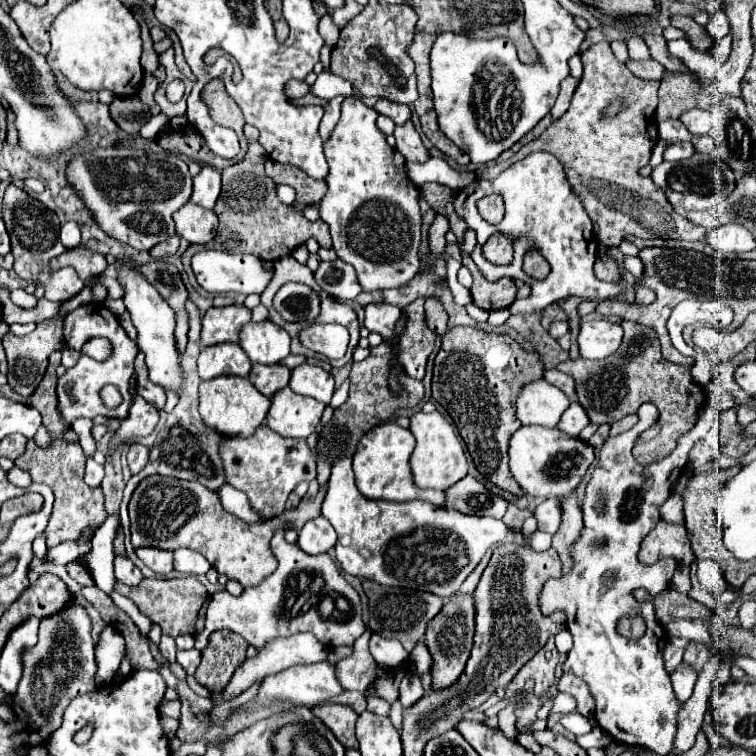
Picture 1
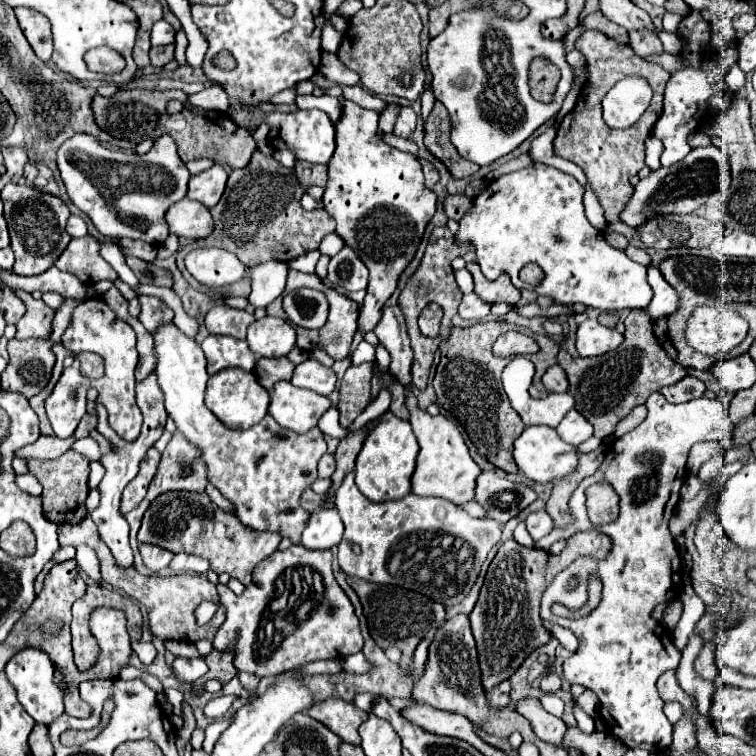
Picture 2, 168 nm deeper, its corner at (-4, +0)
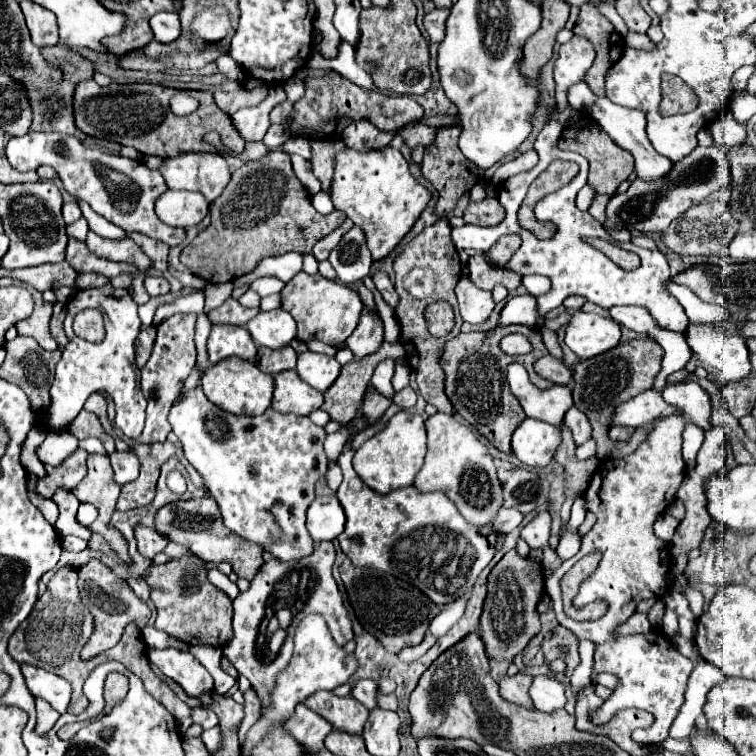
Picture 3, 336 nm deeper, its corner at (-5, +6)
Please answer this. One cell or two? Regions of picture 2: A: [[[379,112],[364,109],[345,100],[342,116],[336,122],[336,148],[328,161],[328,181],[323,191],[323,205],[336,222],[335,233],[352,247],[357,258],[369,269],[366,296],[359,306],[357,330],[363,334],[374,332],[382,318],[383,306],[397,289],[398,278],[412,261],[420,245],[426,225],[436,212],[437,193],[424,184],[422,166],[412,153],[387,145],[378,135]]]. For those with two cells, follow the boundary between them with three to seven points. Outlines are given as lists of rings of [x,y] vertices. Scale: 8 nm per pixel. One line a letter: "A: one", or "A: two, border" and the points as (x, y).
A: one

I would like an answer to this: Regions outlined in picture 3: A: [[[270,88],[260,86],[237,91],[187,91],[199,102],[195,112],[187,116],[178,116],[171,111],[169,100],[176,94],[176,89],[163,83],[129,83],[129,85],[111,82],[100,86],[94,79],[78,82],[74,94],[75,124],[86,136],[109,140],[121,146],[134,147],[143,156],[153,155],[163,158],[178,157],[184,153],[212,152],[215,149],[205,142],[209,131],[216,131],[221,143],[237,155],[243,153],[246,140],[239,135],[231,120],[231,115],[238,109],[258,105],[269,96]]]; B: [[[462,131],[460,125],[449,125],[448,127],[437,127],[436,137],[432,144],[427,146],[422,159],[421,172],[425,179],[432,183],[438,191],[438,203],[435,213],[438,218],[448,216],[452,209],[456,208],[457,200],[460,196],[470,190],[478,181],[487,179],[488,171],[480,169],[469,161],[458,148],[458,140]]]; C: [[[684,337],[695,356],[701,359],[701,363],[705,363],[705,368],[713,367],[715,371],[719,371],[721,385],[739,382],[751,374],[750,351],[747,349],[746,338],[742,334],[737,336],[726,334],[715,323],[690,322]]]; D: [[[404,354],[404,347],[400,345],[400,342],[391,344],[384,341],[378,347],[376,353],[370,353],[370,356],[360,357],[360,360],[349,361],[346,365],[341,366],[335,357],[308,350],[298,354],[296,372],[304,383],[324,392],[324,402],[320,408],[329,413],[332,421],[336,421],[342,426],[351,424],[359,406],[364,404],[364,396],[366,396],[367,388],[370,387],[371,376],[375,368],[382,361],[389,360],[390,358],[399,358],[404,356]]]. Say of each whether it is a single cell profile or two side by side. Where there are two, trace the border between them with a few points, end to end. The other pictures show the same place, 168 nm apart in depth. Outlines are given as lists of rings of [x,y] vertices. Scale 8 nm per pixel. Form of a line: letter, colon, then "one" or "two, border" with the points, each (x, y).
A: two, border (213, 93), (214, 103), (229, 116)
B: one
C: one
D: two, border (342, 366), (336, 378), (323, 391)

